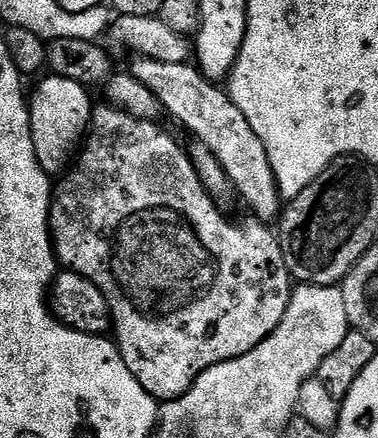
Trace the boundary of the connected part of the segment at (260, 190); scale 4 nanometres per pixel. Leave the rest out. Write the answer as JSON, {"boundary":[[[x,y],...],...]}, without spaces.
{"boundary":[[[145,55],[135,56],[131,60],[130,74],[154,97],[158,97],[161,108],[168,111],[216,158],[218,166],[224,170],[226,178],[232,182],[240,199],[249,207],[249,212],[276,211],[282,207],[280,192],[276,189],[276,180],[272,178],[272,170],[266,157],[266,145],[250,129],[250,121],[242,117],[242,109],[234,105],[223,86],[204,78],[199,67],[191,62],[170,65],[170,61],[154,61]]]}

